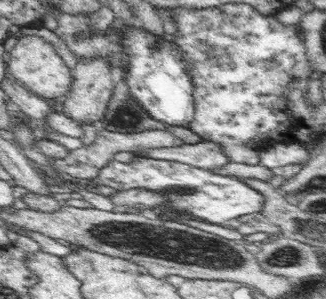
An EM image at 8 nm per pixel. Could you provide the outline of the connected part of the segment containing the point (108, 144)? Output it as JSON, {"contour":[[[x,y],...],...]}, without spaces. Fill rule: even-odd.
{"contour":[[[99,128],[96,139],[90,145],[83,145],[81,148],[69,151],[66,158],[53,159],[53,169],[59,173],[72,176],[72,178],[93,179],[99,176],[99,170],[108,166],[114,160],[117,152],[135,152],[135,150],[149,150],[149,148],[169,148],[181,146],[184,142],[166,130],[145,130],[135,134],[121,134],[120,132],[109,132]]]}

